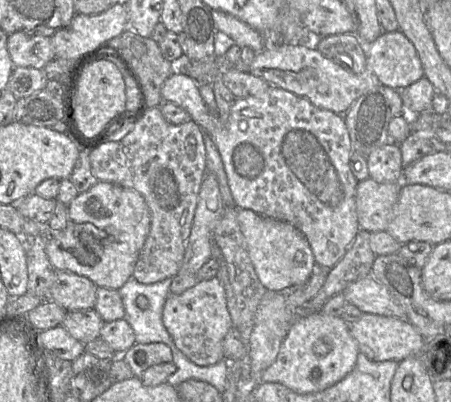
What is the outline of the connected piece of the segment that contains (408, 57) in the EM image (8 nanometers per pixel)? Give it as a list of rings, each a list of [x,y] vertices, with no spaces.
[[[385,32],[366,47],[366,61],[377,83],[397,91],[424,77],[424,70],[411,41],[401,32]]]

